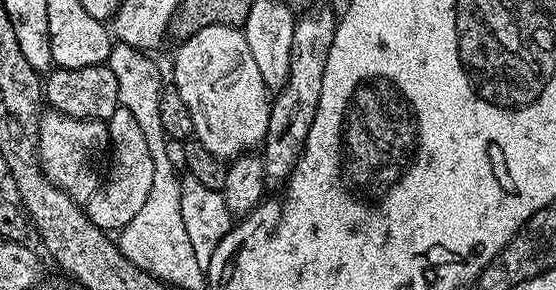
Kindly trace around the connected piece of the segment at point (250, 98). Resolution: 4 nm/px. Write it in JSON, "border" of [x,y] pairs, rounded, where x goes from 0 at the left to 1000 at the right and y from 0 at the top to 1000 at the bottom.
{"border":[[[379,86],[363,93],[349,121],[329,131],[322,145],[324,172],[317,183],[317,214],[309,224],[313,303],[327,328],[327,355],[342,383],[345,455],[351,483],[371,507],[387,541],[423,548],[473,490],[482,434],[486,321],[475,303],[471,259],[457,221],[457,190],[450,176],[450,148],[442,148],[437,97],[421,86]]]}

